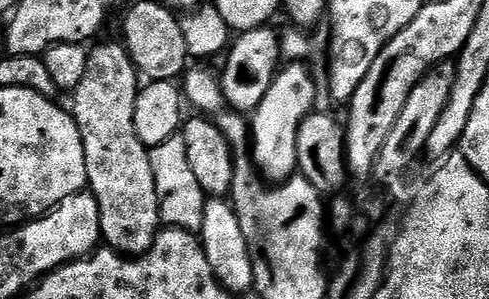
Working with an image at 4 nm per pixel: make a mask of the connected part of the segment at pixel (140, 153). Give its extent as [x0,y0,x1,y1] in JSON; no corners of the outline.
[71,42,163,257]

